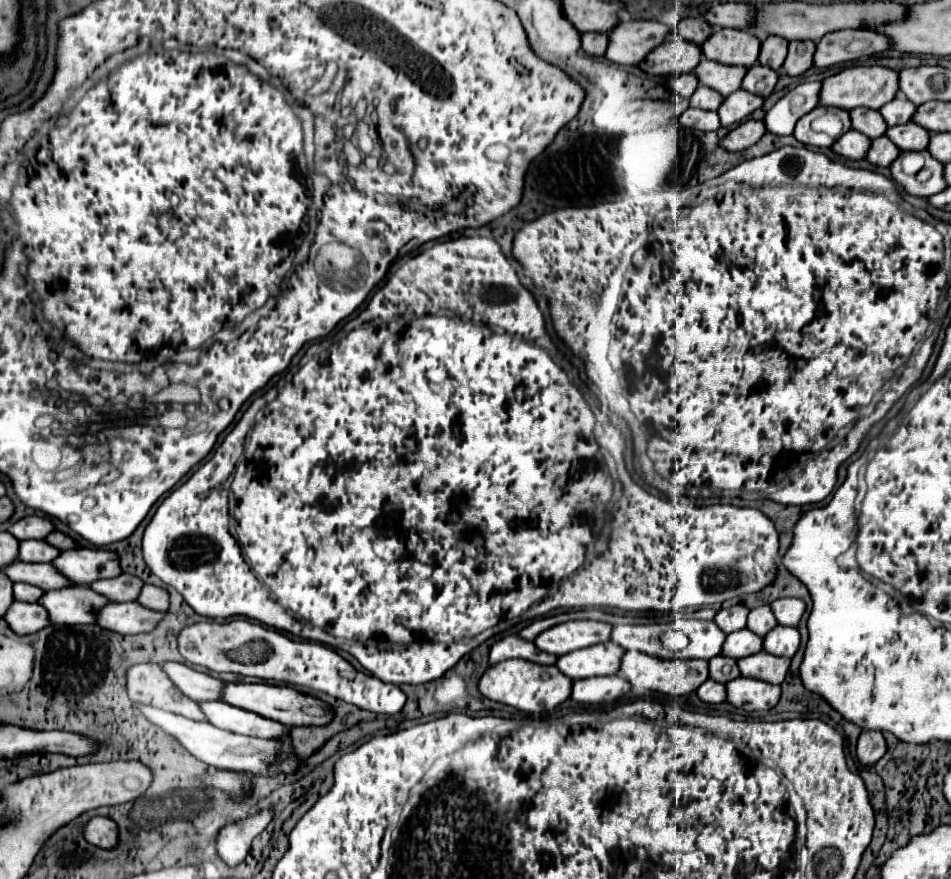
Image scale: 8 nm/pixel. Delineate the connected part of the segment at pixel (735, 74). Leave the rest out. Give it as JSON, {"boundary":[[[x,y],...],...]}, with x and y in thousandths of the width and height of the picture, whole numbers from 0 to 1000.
{"boundary":[[[738,67],[728,83],[734,88],[736,97],[742,97],[763,110],[763,108],[772,106],[774,101],[778,101],[784,76],[757,74],[757,72],[749,72],[744,67]]]}

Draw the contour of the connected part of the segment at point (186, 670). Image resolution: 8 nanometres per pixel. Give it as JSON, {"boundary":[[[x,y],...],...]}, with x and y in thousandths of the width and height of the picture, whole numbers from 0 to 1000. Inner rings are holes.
{"boundary":[[[172,752],[168,759],[177,768],[177,772],[196,793],[200,793],[204,797],[227,797],[229,795],[229,782],[233,782],[231,772],[204,763],[198,757],[185,754],[185,752]]]}

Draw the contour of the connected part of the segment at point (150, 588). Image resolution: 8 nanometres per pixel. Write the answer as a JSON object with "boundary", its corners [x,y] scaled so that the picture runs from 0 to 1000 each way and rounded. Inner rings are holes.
{"boundary":[[[151,666],[143,684],[154,693],[172,697],[177,691],[177,672],[170,668],[164,668],[164,666]]]}

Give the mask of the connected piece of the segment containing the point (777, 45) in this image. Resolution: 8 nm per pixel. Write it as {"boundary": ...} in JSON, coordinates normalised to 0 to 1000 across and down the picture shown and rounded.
{"boundary":[[[808,42],[801,49],[797,72],[818,81],[822,76],[824,67],[826,67],[826,56],[829,56],[829,47],[826,44],[822,44],[822,42]]]}

